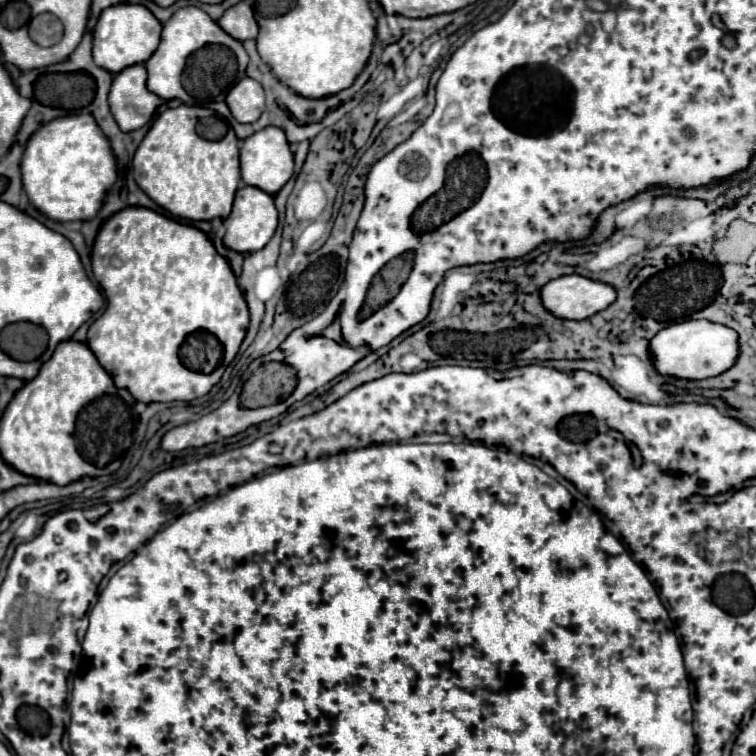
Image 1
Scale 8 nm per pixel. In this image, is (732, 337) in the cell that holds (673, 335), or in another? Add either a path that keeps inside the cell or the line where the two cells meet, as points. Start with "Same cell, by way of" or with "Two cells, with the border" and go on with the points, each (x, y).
Same cell, by way of (702, 338)

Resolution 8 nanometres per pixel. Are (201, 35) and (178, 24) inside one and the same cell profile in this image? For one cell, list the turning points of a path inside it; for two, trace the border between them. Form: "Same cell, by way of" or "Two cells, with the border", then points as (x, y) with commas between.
Same cell, by way of (196, 34)

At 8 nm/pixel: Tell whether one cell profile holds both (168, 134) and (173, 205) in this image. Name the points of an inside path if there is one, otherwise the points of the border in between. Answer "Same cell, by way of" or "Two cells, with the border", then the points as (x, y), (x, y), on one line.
Same cell, by way of (169, 160), (178, 198)

